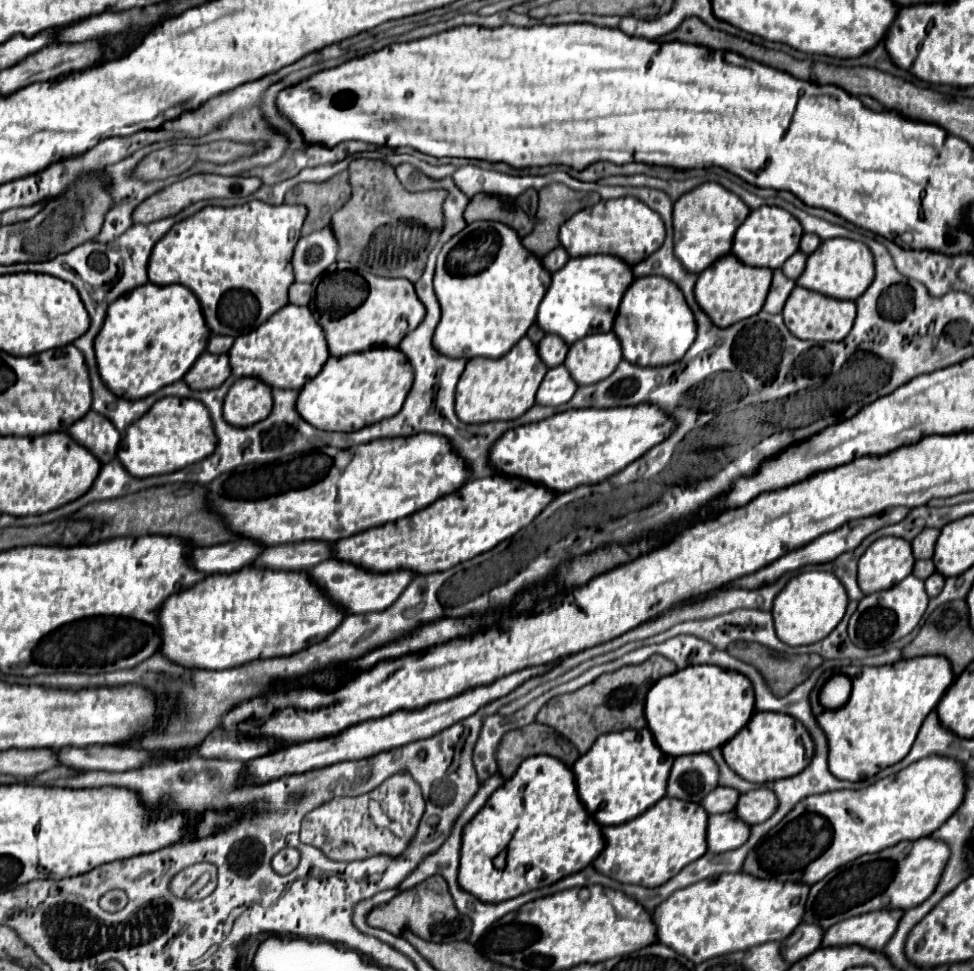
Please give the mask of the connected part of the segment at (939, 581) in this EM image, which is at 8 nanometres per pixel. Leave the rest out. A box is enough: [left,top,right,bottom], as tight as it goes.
[926,572,944,598]

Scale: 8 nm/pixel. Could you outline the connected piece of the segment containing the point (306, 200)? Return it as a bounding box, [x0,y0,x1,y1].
[284,172,350,236]

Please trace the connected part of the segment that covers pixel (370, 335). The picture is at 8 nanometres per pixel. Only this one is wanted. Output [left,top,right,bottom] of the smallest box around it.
[314,270,424,356]

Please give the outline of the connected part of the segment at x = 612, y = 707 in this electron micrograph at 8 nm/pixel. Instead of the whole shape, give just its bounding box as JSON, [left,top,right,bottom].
[536,656,678,754]

